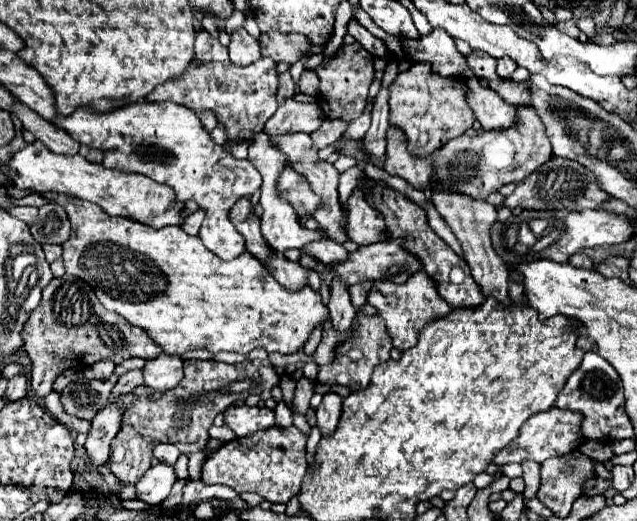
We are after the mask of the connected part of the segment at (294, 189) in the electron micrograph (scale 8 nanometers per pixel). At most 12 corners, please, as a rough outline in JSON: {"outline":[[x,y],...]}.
{"outline":[[291,167],[283,169],[279,187],[297,215],[311,215],[319,205],[307,181]]}

